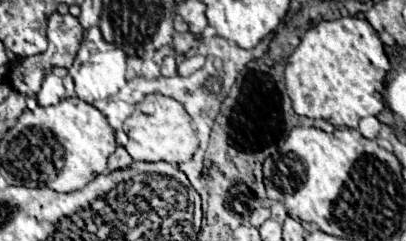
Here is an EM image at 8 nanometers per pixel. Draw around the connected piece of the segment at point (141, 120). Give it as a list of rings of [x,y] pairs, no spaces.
[[[148,94],[142,102],[134,106],[134,112],[126,118],[122,128],[128,136],[126,150],[134,160],[142,160],[142,162],[164,160],[170,164],[180,164],[180,162],[188,162],[192,154],[198,150],[198,138],[196,132],[192,130],[184,106],[170,96]]]

